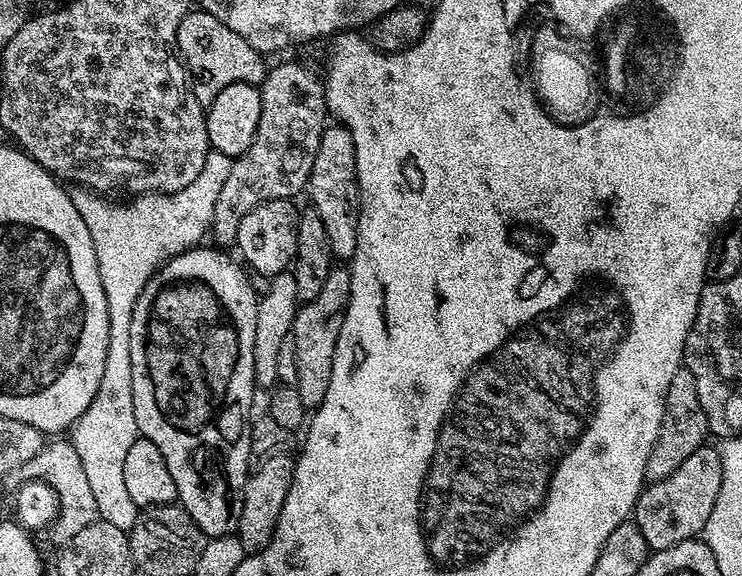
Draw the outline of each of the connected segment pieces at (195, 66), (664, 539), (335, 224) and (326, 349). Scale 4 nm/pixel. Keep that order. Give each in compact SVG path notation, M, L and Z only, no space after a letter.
M190 10L178 26L176 44L180 55L186 61L190 73L190 83L194 98L202 105L209 105L226 90L226 86L235 84L263 85L266 79L265 57L246 40L242 34L236 34L224 21L214 18L214 14L203 10Z
M705 446L694 450L670 478L653 480L641 491L636 500L634 509L634 523L638 530L642 530L642 538L646 538L649 549L652 552L661 552L670 546L678 546L678 542L697 539L703 533L706 526L706 518L710 518L710 510L714 510L714 502L718 502L718 490L722 484L722 462L720 453L715 447Z
M343 126L325 127L322 142L318 142L318 154L314 154L314 170L308 179L307 195L312 195L311 207L326 225L326 238L330 238L330 250L340 262L351 261L358 246L358 222L360 221L360 187L354 154L354 138Z
M336 266L329 271L318 298L305 300L297 307L292 323L294 350L298 353L298 382L295 387L302 394L305 409L315 410L326 398L330 386L330 374L334 370L334 354L338 346L338 334L342 334L342 322L350 302L351 271L344 266Z

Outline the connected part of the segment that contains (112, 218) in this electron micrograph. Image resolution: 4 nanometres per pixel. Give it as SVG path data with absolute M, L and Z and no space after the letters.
M215 150L209 151L206 166L202 166L202 174L177 192L149 192L131 197L129 204L115 204L112 198L105 198L90 188L76 186L70 195L78 214L84 216L86 226L92 229L94 254L98 258L98 274L106 281L109 293L108 312L110 314L110 346L106 346L106 366L102 369L102 382L98 382L98 392L94 394L94 402L78 417L70 429L70 441L78 452L86 473L87 484L94 494L99 519L110 522L110 526L118 526L118 530L129 533L134 522L140 517L141 509L130 498L126 490L126 477L122 475L122 466L126 462L126 450L134 446L138 438L138 422L134 418L134 374L130 374L130 318L134 306L138 302L138 294L146 286L146 282L164 265L178 254L188 252L201 243L203 236L209 235L214 216L214 202L218 202L218 194L226 178L230 178L230 166L233 157Z

